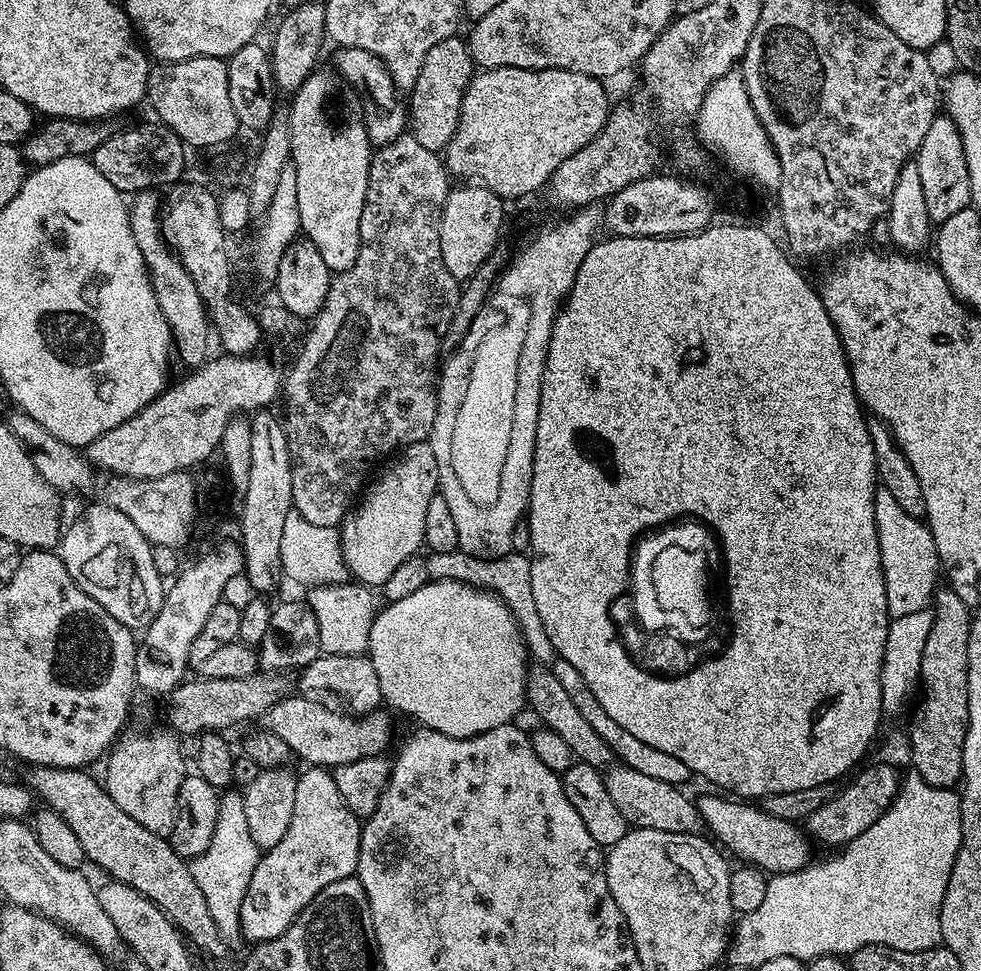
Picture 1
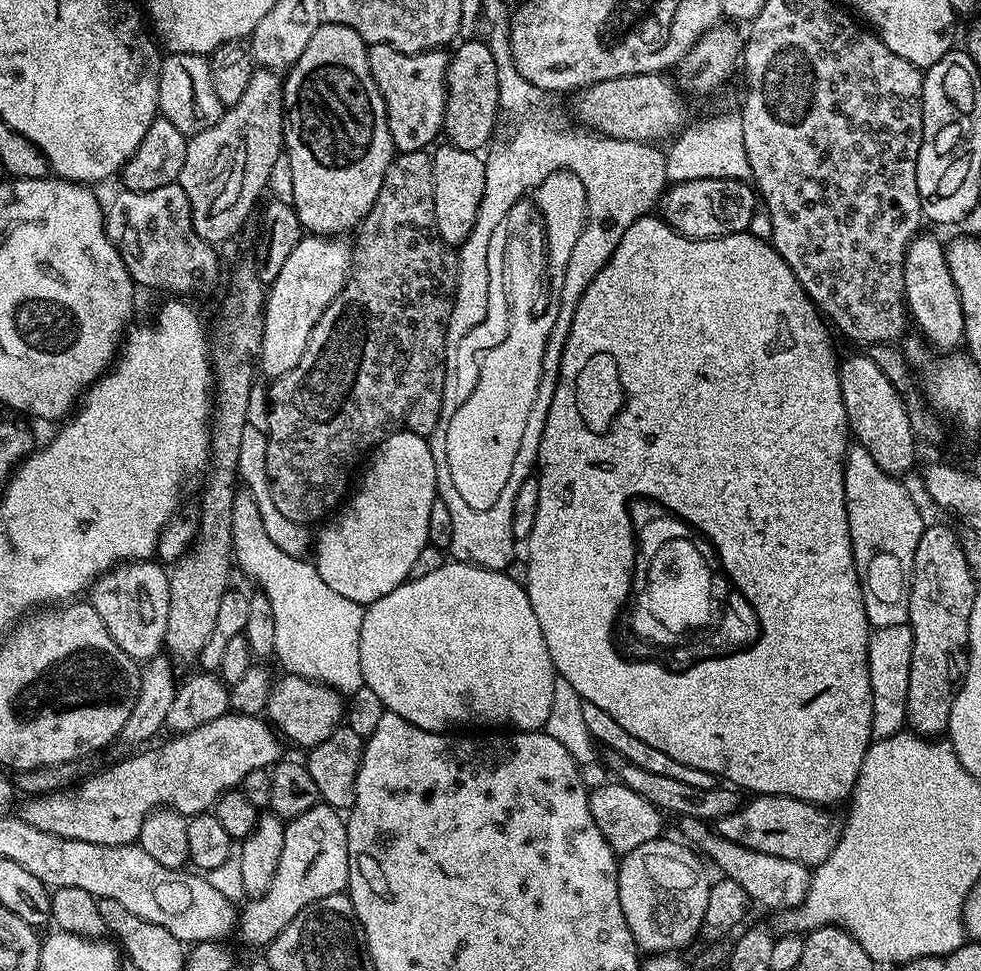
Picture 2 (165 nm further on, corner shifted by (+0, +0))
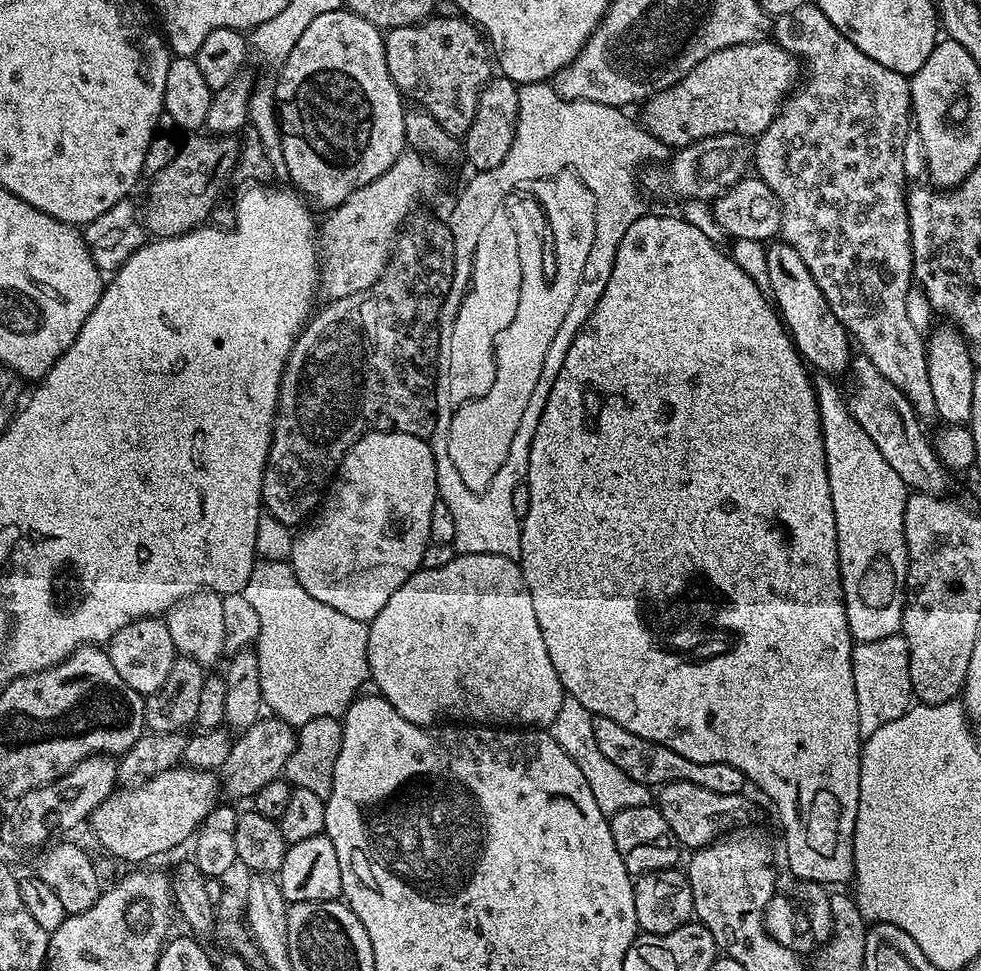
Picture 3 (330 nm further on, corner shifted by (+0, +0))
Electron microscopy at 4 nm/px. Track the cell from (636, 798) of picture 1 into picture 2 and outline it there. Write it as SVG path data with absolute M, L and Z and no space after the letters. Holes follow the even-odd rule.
M693 816L683 817L679 824L680 832L685 836L683 839L697 853L703 854L705 857L708 855L716 863L721 877L738 882L738 886L742 886L745 897L753 905L755 905L754 903L762 904L768 908L774 908L776 912L781 912L796 908L805 900L811 876L807 865L793 862L788 858L775 857L774 854L762 854L758 850L750 850L738 842L730 842L726 838L722 838L711 823Z

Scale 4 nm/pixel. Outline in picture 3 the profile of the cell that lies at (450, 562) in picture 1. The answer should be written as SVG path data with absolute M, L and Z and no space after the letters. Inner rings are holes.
M565 695L562 702L562 710L554 718L548 731L556 742L565 750L575 762L575 765L582 770L582 776L590 783L590 790L594 793L598 808L604 815L611 816L618 810L630 809L635 806L652 804L654 800L653 791L645 784L634 782L628 778L618 766L611 762L610 758L603 754L598 747L594 737L593 714L586 710L582 702L573 696Z

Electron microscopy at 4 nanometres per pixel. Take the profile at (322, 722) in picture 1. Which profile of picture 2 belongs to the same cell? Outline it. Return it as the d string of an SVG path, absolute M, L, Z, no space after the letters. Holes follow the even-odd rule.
M229 714L222 718L214 718L214 722L206 722L201 728L176 734L168 739L172 740L166 741L165 744L157 743L155 746L145 747L135 754L128 754L125 760L110 765L105 772L100 772L89 780L84 778L59 792L25 799L25 804L18 809L20 819L58 838L94 842L102 846L134 844L140 839L140 827L148 813L165 806L181 812L185 818L207 813L224 793L239 789L242 778L246 778L250 770L271 769L282 759L281 737L267 719L260 716Z

